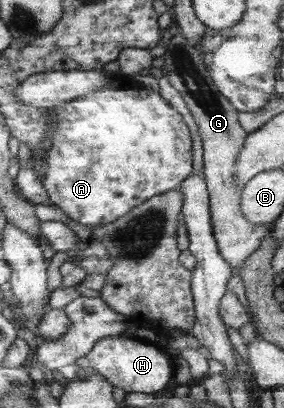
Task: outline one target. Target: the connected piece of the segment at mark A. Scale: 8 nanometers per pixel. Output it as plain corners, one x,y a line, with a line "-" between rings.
119,74
101,90
57,107
56,113
58,116
56,116
55,120
55,131
53,131
51,137
51,145
47,149
46,175
41,180
51,197
51,202
60,207
65,212
65,215
77,223
89,227
113,223
115,220
119,220
119,218
131,213
135,207
150,201
150,198
179,188
182,182
189,178
191,172
193,172
193,138
191,138
191,130
189,130
185,118
158,91
155,92
152,87
143,87
131,81
130,76

